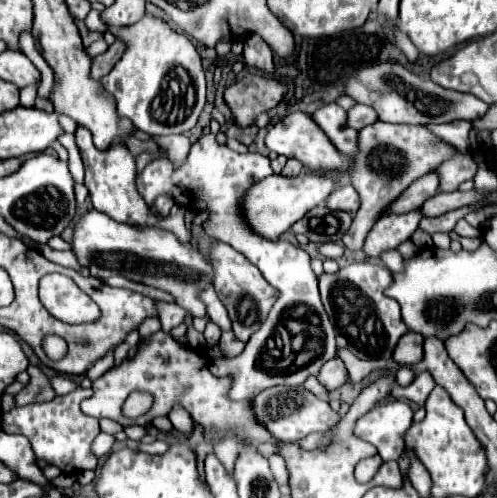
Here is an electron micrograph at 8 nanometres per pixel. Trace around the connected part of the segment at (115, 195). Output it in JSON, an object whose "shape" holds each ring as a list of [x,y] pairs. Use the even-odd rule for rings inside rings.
{"shape":[[[77,126],[75,130],[75,144],[81,152],[83,164],[85,164],[85,186],[89,190],[89,198],[95,206],[95,210],[119,220],[119,222],[129,222],[129,224],[149,224],[149,226],[161,226],[165,230],[175,232],[181,240],[189,238],[189,230],[185,228],[185,208],[181,206],[173,206],[169,216],[165,218],[157,218],[149,212],[149,206],[143,202],[143,198],[139,196],[139,192],[135,190],[135,158],[129,152],[129,148],[125,146],[123,140],[115,140],[115,144],[111,144],[111,148],[107,150],[99,150],[93,144],[91,132],[87,132],[87,128]]]}

